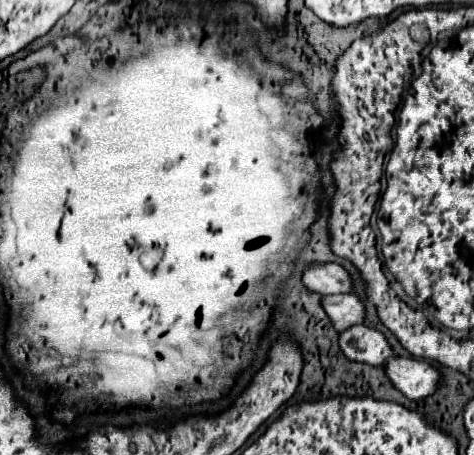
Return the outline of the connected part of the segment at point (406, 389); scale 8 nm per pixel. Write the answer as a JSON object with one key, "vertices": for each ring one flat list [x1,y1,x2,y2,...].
{"vertices":[[405,357,387,359,385,371,391,383,407,399,415,399,415,401,431,397,439,389,443,379,433,365,417,359,405,359]]}

